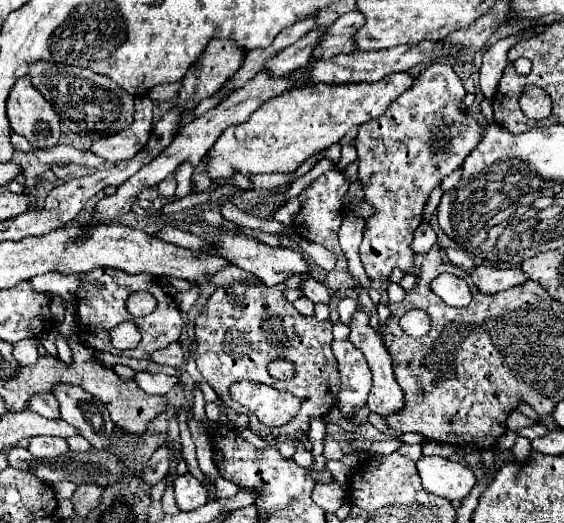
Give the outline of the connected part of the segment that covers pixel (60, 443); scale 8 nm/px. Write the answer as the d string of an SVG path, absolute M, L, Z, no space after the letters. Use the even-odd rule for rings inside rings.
M34 436L30 438L30 446L28 446L30 454L38 460L44 458L56 458L64 452L68 452L68 442L64 438L54 438L54 436Z

